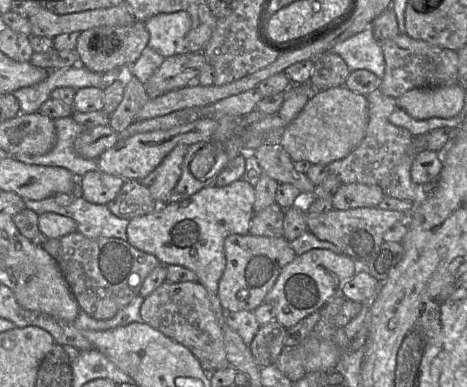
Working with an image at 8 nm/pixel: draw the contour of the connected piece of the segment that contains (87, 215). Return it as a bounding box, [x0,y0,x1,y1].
[25,196,129,240]

